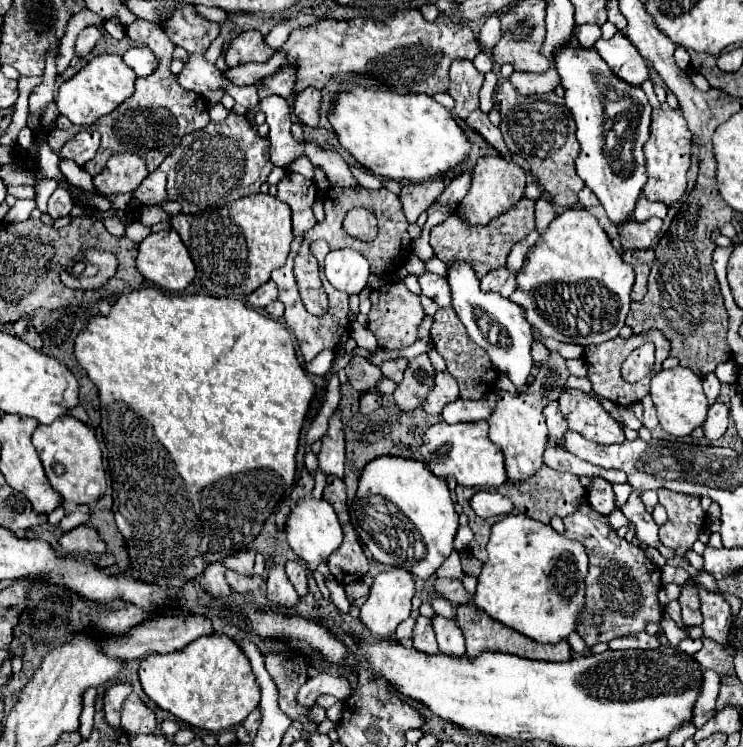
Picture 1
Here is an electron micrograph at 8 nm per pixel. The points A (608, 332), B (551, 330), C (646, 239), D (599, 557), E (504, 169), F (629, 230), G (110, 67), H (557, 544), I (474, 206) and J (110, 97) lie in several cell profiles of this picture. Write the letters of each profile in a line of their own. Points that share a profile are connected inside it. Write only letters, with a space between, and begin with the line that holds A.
A B
C F
D
E I
G J
H

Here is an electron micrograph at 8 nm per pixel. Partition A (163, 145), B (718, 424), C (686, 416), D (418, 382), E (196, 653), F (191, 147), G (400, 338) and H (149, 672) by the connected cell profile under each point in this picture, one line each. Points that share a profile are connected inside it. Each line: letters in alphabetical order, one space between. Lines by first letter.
A
B
C
D
E H
F
G

